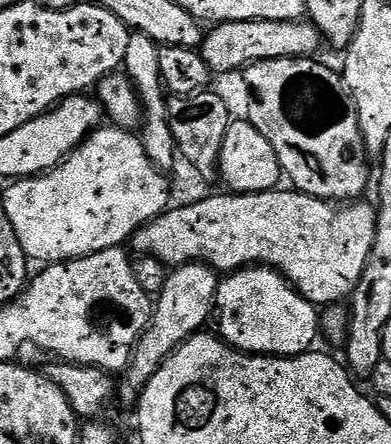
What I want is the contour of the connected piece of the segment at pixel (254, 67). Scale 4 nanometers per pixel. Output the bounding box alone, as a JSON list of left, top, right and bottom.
[241,57,369,204]

